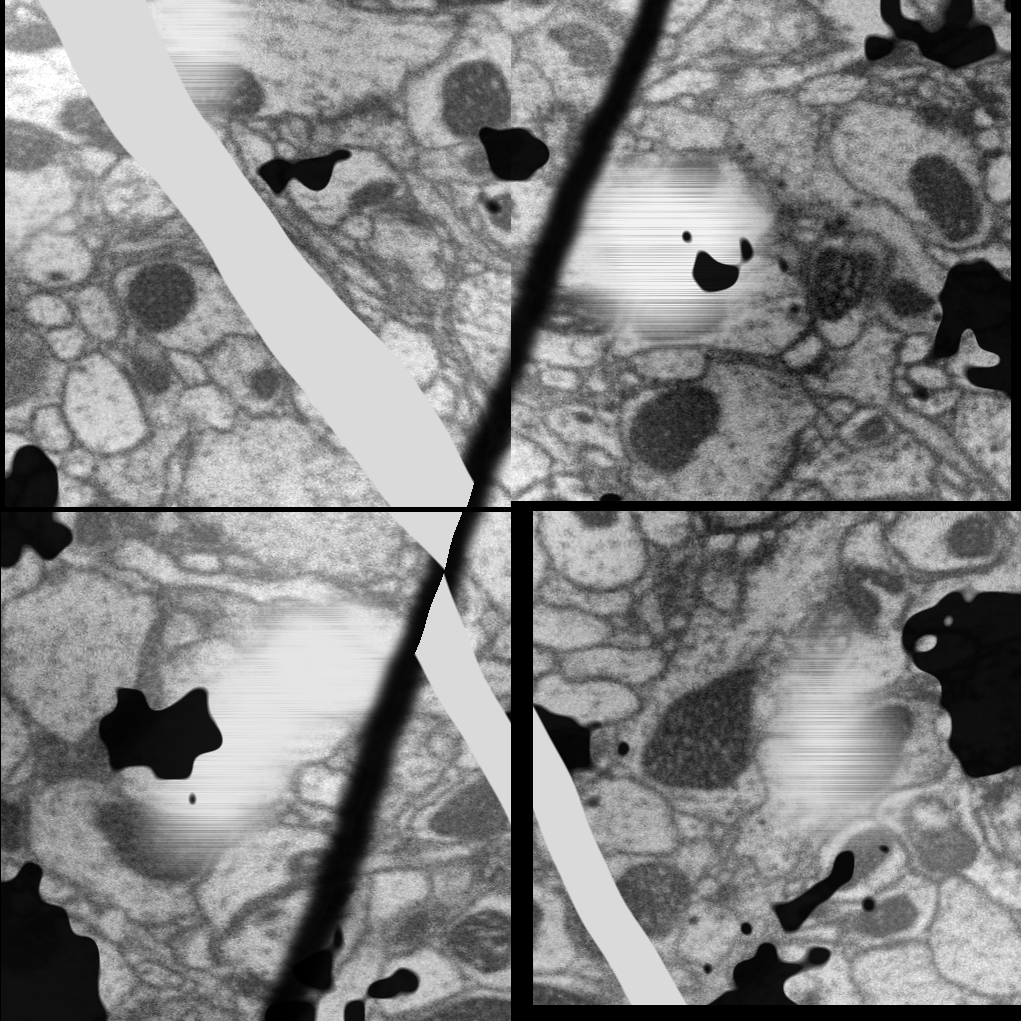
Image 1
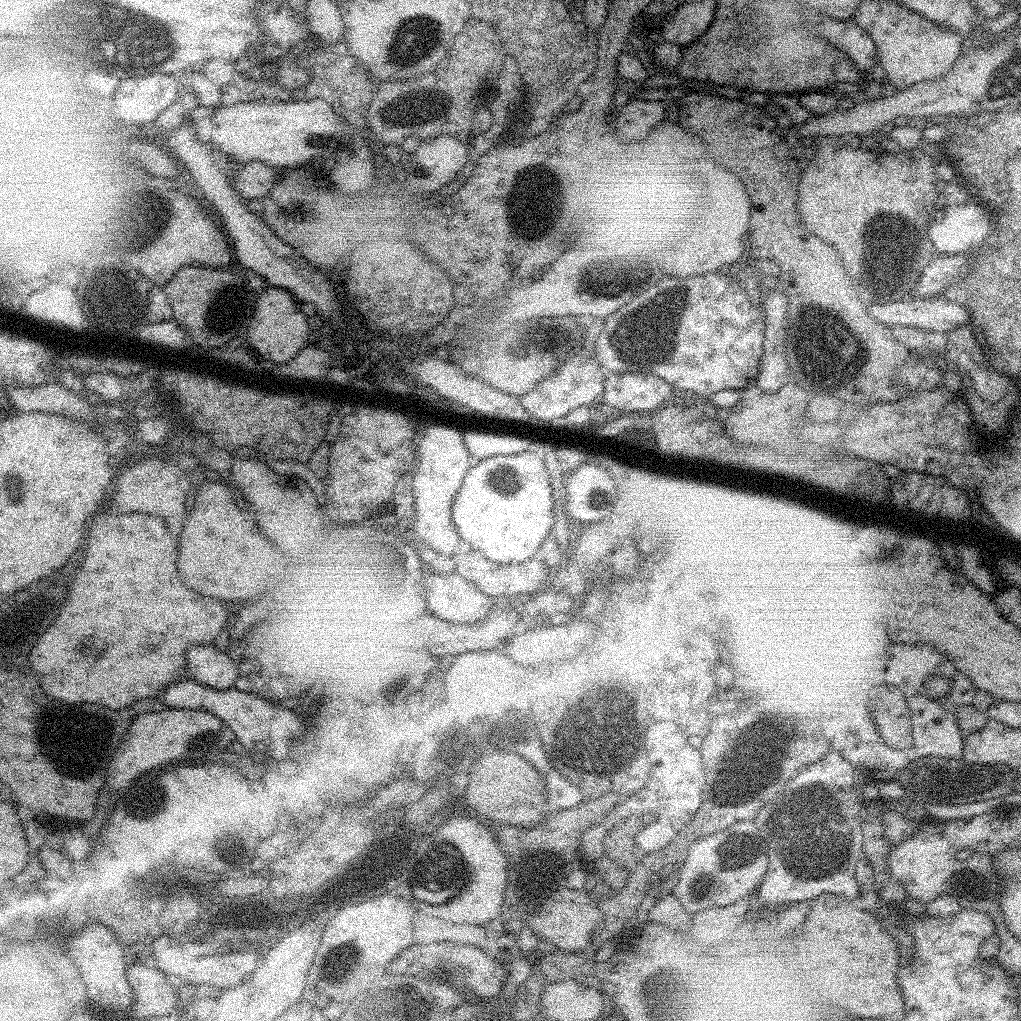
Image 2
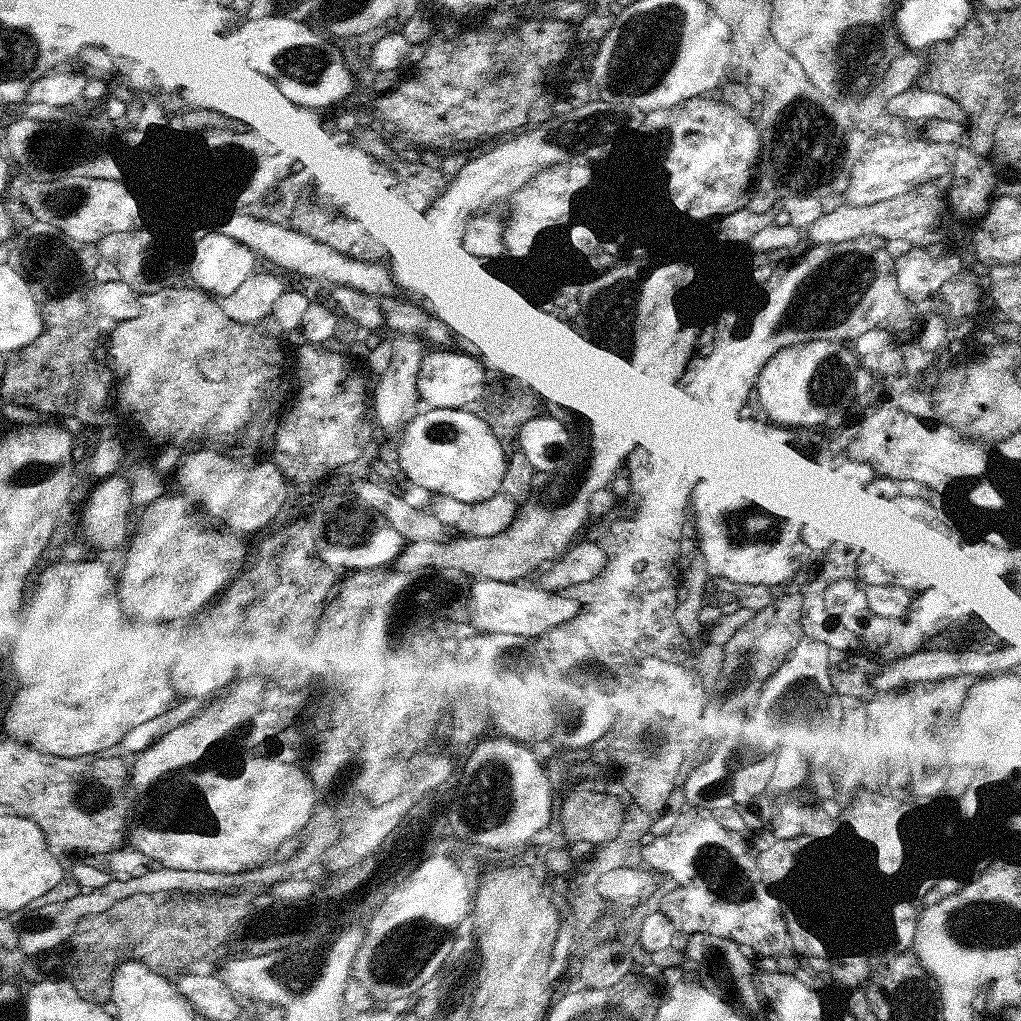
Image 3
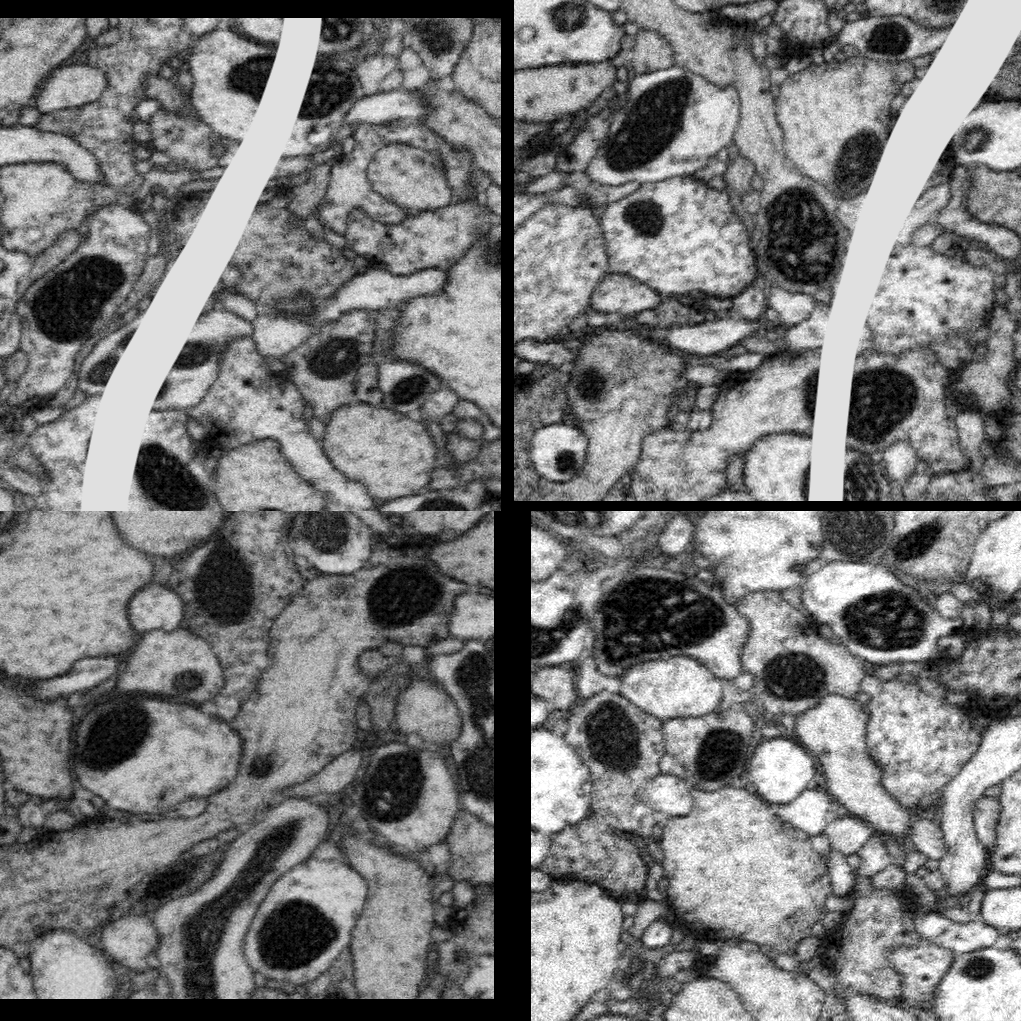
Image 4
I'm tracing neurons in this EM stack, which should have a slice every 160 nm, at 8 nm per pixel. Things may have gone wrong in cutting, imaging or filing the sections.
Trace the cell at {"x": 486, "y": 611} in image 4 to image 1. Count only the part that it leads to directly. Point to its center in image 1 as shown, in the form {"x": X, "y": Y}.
{"x": 559, "y": 704}

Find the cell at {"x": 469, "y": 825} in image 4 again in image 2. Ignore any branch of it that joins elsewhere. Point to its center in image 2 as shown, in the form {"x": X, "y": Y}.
{"x": 568, "y": 920}

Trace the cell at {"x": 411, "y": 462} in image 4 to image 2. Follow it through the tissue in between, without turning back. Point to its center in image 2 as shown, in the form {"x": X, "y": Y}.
{"x": 841, "y": 949}

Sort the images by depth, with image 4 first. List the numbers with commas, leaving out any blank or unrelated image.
4, 3, 2, 1

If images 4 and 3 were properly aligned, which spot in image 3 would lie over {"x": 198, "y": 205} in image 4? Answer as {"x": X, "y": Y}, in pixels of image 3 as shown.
{"x": 736, "y": 642}

